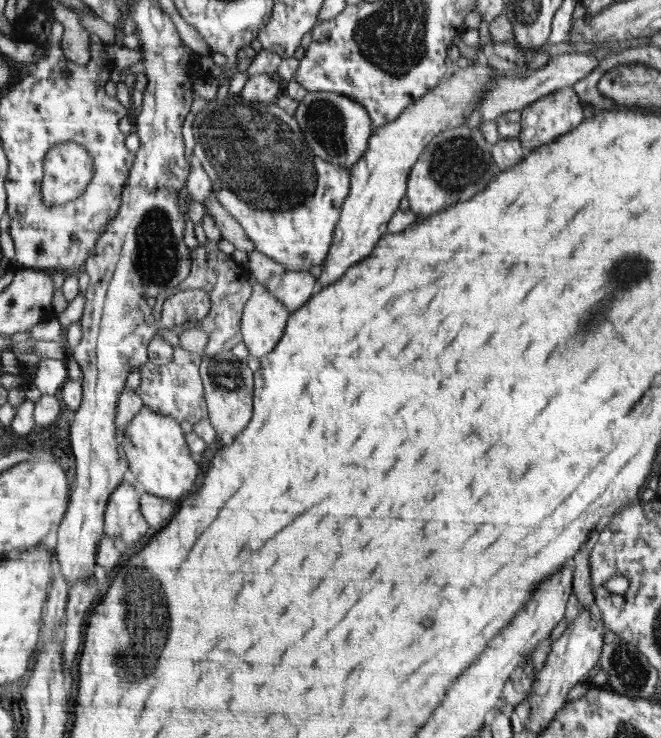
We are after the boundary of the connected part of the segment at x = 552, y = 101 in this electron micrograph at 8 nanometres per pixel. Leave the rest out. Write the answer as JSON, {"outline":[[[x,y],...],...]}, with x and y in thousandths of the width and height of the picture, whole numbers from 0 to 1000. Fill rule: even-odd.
{"outline":[[[856,118],[828,127],[826,131],[808,137],[788,149],[787,167],[790,172],[782,187],[796,206],[802,206],[805,202],[814,202],[815,198],[840,191],[841,187],[852,182],[862,180],[882,163],[884,149],[880,149],[880,141],[877,141],[871,125],[868,125],[867,118]]]}

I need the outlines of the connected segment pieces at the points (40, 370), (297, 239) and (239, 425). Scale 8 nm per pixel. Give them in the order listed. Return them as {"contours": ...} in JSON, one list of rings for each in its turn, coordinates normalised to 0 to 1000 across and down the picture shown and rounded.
{"contours":[[[[80,485],[61,486],[47,515],[64,535],[89,537],[94,523],[103,515],[100,489]]],[[[351,127],[339,134],[324,134],[312,142],[293,160],[290,167],[295,198],[292,209],[297,220],[301,220],[316,236],[322,247],[322,263],[343,282],[345,287],[365,304],[375,322],[386,329],[386,339],[415,351],[421,358],[428,358],[436,366],[466,367],[472,360],[486,360],[501,339],[501,331],[507,320],[507,306],[517,290],[519,274],[531,262],[531,229],[530,225],[513,225],[483,213],[478,205],[460,187],[458,176],[454,176],[446,157],[430,152],[419,140],[398,141],[380,140],[368,136],[363,127]]],[[[324,482],[304,484],[301,505],[306,508],[309,531],[312,531],[316,572],[325,581],[337,604],[351,602],[354,592],[374,581],[381,568],[381,501],[372,496],[372,488],[324,488]]]]}

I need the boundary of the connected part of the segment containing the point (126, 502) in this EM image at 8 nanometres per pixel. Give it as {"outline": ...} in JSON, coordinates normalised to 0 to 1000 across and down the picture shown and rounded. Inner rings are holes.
{"outline":[[[192,646],[168,669],[162,688],[157,721],[194,752],[209,744],[209,734],[224,724],[224,707],[212,691],[212,671],[206,668],[200,648]]]}

